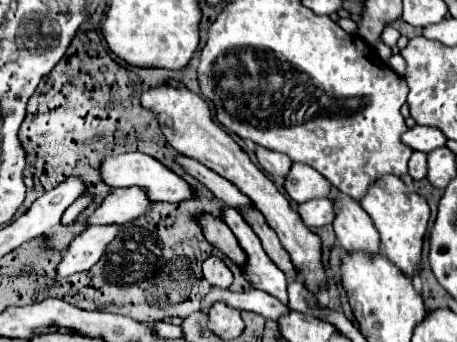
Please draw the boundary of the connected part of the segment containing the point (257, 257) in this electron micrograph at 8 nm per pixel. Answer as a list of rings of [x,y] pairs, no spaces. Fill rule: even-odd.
[[[222,206],[222,220],[226,222],[226,226],[234,232],[234,236],[238,238],[238,244],[242,246],[242,250],[248,254],[248,262],[244,266],[244,274],[246,280],[258,288],[258,290],[266,290],[268,294],[280,298],[284,304],[288,302],[288,294],[286,294],[286,276],[282,270],[278,270],[266,256],[260,238],[254,234],[254,230],[248,226],[248,222],[244,222],[244,216],[236,210],[236,208],[228,208]]]

